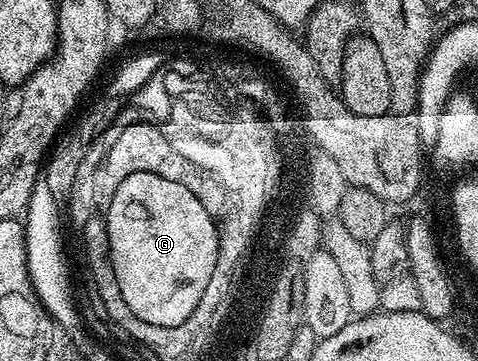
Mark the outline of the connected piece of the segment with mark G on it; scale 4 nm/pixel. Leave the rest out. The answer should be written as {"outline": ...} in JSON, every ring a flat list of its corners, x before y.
{"outline":[[137,173,136,175,128,175,128,179,124,179,124,183,120,183,120,187,116,187,105,213,104,220,107,227,108,243,110,244,111,265,114,268,116,280,120,285,119,293,123,296,124,302,131,308,132,315,136,316,137,319,142,319,144,323,155,324,159,327,174,328,184,323,192,314,192,311,195,311,209,279,212,278,212,271,217,263,218,227,215,225,214,219,210,217,210,213,204,209,204,204,200,203,200,199,188,191,187,188,180,187,179,183,174,183,169,179,160,179,160,175]]}

